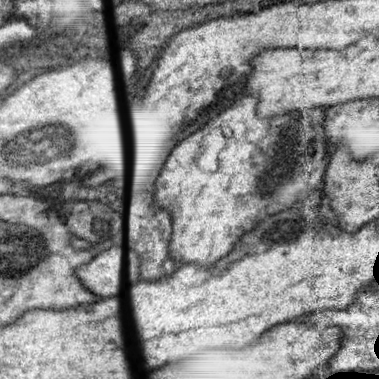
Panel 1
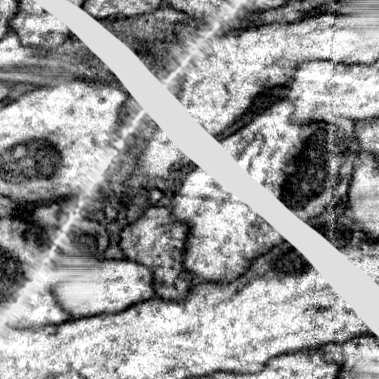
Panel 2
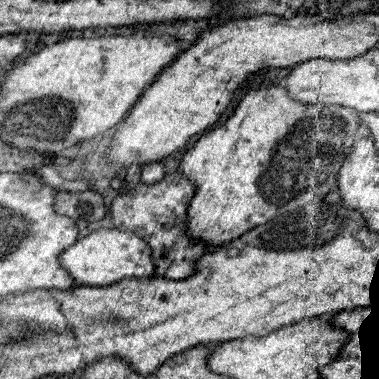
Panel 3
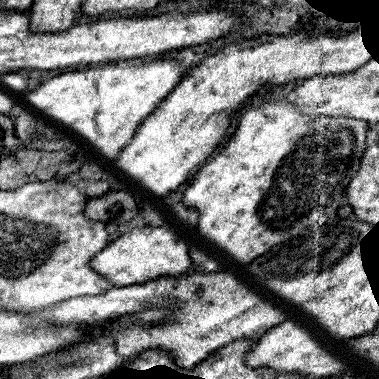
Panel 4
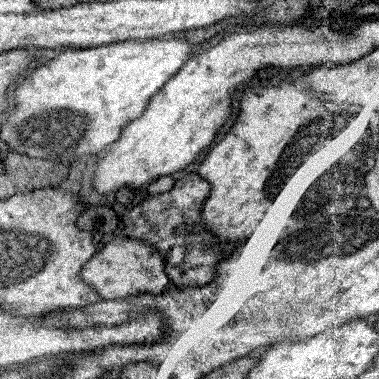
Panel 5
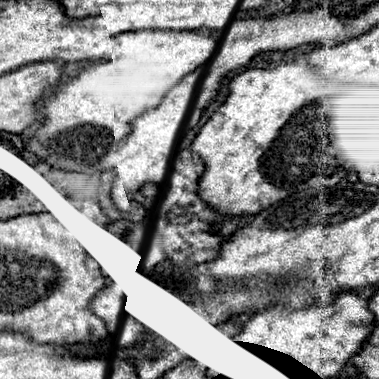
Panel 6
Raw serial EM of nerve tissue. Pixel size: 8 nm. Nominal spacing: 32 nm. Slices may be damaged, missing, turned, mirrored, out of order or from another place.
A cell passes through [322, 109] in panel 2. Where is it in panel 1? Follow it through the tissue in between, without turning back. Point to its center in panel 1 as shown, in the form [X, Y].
[289, 80]

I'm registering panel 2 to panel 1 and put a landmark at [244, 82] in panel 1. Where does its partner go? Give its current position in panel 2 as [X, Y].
[279, 91]

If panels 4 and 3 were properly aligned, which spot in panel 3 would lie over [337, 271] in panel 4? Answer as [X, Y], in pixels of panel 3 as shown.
[331, 248]

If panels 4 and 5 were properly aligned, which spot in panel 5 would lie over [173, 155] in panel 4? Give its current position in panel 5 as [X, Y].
[183, 133]

